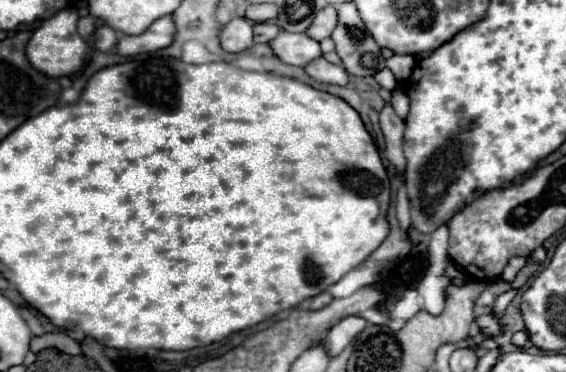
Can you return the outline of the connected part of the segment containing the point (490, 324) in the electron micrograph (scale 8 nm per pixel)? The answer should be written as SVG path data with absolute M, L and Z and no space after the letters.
M491 312L481 314L481 316L477 318L477 324L479 324L479 328L483 330L483 334L485 334L485 336L491 336L491 338L495 338L499 332L503 332L503 326L497 322L497 318L495 318Z

